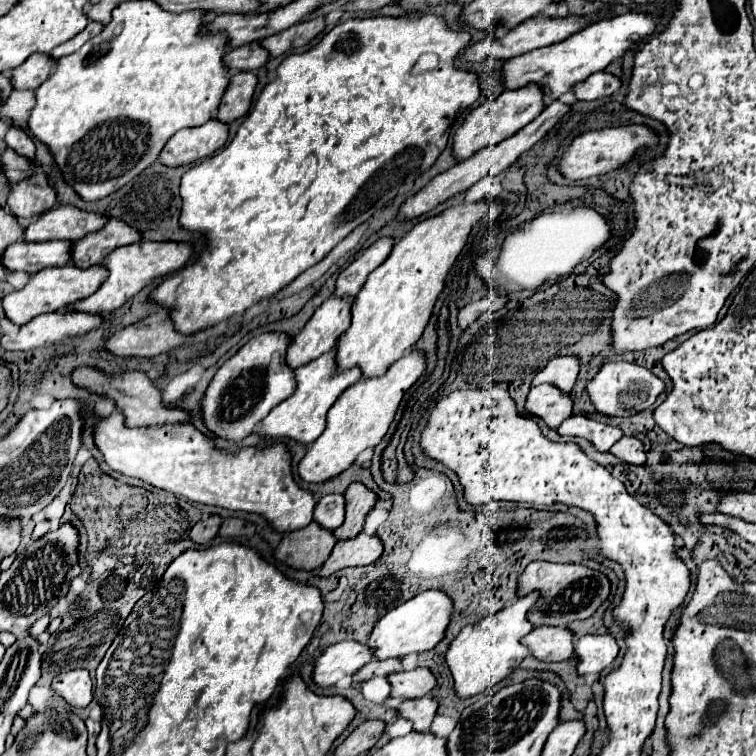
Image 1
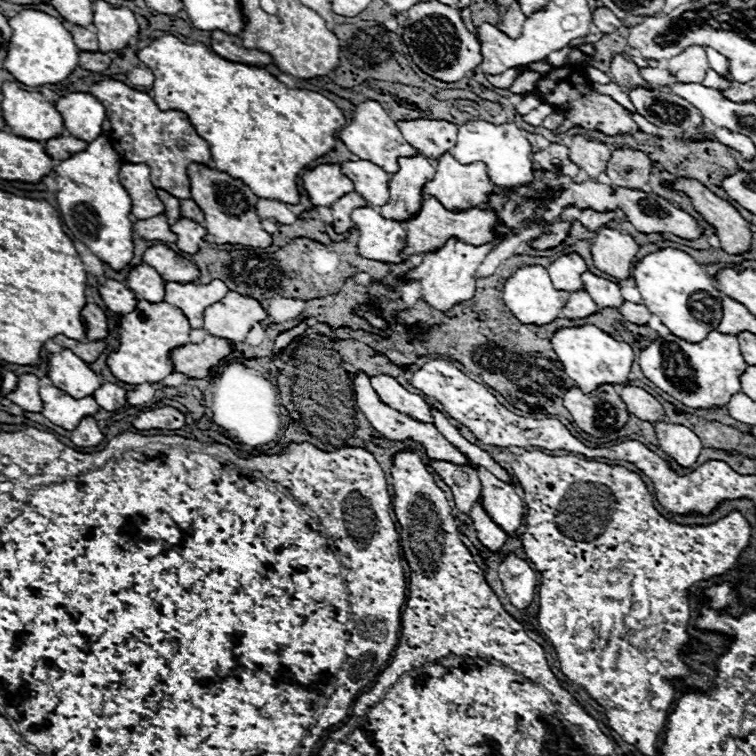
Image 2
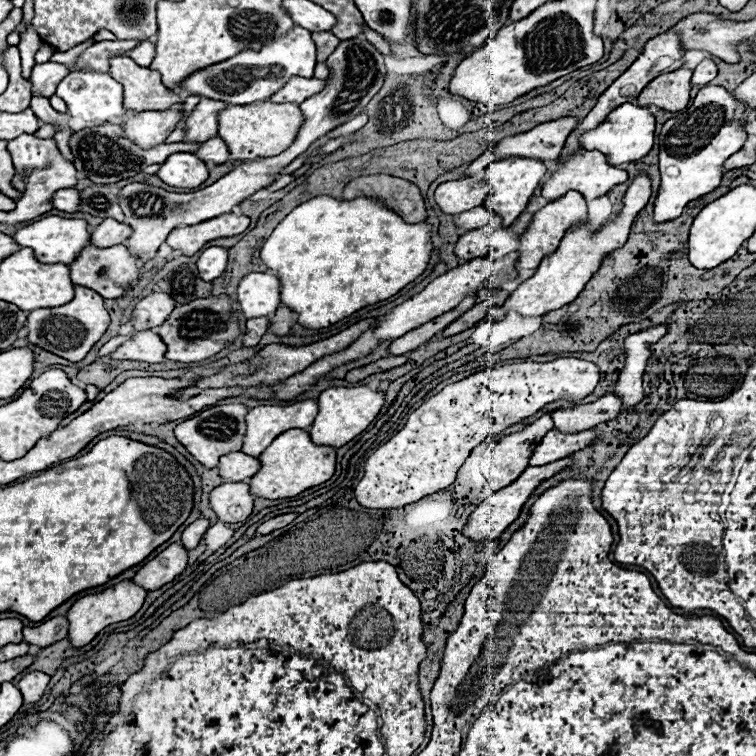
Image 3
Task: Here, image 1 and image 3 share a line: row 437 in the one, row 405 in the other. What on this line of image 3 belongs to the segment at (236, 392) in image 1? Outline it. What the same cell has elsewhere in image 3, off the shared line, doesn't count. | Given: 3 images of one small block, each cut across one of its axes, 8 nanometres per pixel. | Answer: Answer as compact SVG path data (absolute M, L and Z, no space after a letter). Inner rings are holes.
M224 404L224 406L210 406L208 410L202 410L198 416L178 424L174 428L176 438L188 448L188 452L206 468L216 468L220 456L240 450L244 436L246 436L246 414L250 412L244 404Z

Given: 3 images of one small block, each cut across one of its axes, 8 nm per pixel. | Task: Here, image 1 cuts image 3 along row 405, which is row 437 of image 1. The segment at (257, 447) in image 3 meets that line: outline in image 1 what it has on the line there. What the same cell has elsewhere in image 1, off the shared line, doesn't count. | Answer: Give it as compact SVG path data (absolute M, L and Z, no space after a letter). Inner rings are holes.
M336 348L324 352L324 356L296 368L296 382L298 382L296 392L284 402L280 402L276 408L272 408L272 412L260 422L258 432L274 440L298 440L302 444L312 444L324 432L326 414L334 404L334 400L360 378L362 378L360 366L340 370L340 364L336 362Z

